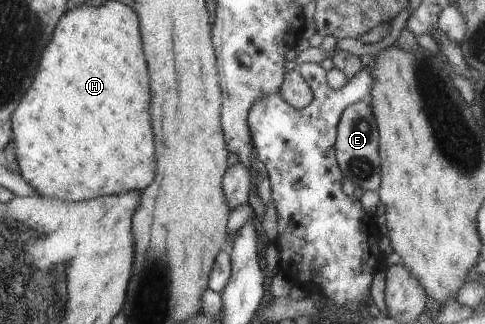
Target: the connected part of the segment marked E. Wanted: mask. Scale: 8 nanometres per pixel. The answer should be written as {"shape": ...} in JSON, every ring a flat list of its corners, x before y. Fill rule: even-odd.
{"shape":[[358,100,350,104,342,113,337,123,336,154,343,176,348,178,355,187,360,186,365,191,378,192,380,188,380,154,378,154,378,126,371,104,367,100]]}

